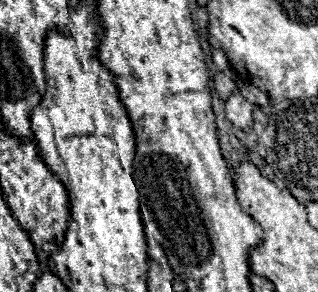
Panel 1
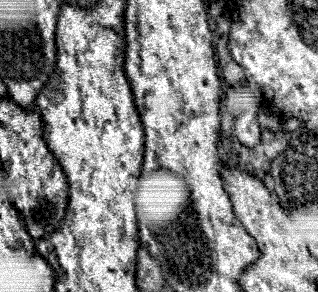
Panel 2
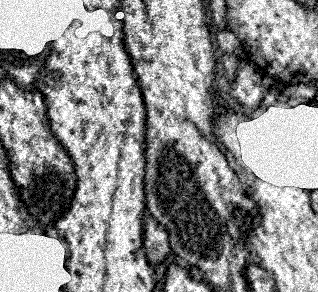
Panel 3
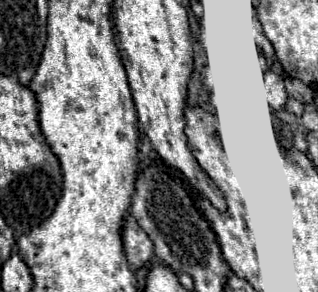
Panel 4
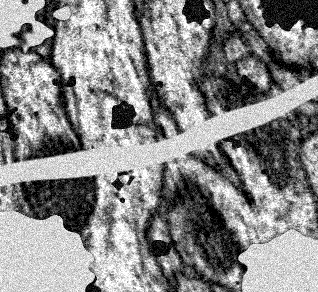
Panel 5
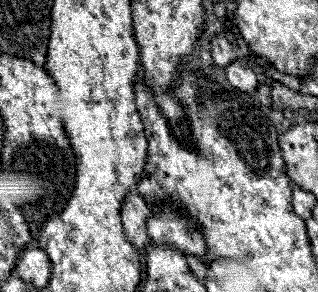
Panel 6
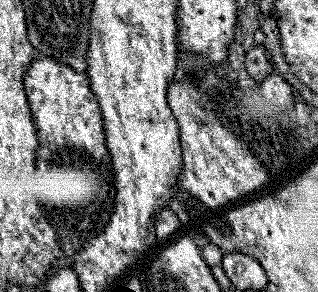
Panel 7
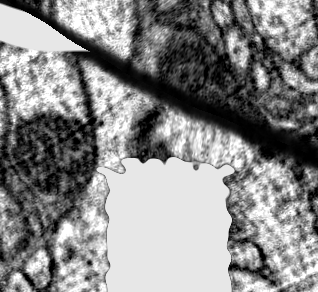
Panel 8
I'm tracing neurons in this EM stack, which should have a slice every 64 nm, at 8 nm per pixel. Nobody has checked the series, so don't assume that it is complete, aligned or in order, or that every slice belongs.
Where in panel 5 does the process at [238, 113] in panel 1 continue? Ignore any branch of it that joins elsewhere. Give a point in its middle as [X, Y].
[254, 74]

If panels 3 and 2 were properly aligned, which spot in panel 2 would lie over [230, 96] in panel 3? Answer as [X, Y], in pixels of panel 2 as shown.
[230, 126]

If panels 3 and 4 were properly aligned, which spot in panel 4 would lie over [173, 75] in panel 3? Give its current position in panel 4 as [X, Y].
[159, 87]

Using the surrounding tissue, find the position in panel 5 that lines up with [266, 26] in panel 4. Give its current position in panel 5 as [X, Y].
[248, 12]

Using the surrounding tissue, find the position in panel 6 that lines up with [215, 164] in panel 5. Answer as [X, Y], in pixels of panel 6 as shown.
[195, 154]

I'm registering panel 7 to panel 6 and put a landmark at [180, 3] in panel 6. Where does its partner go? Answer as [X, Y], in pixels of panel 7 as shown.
[221, 23]

